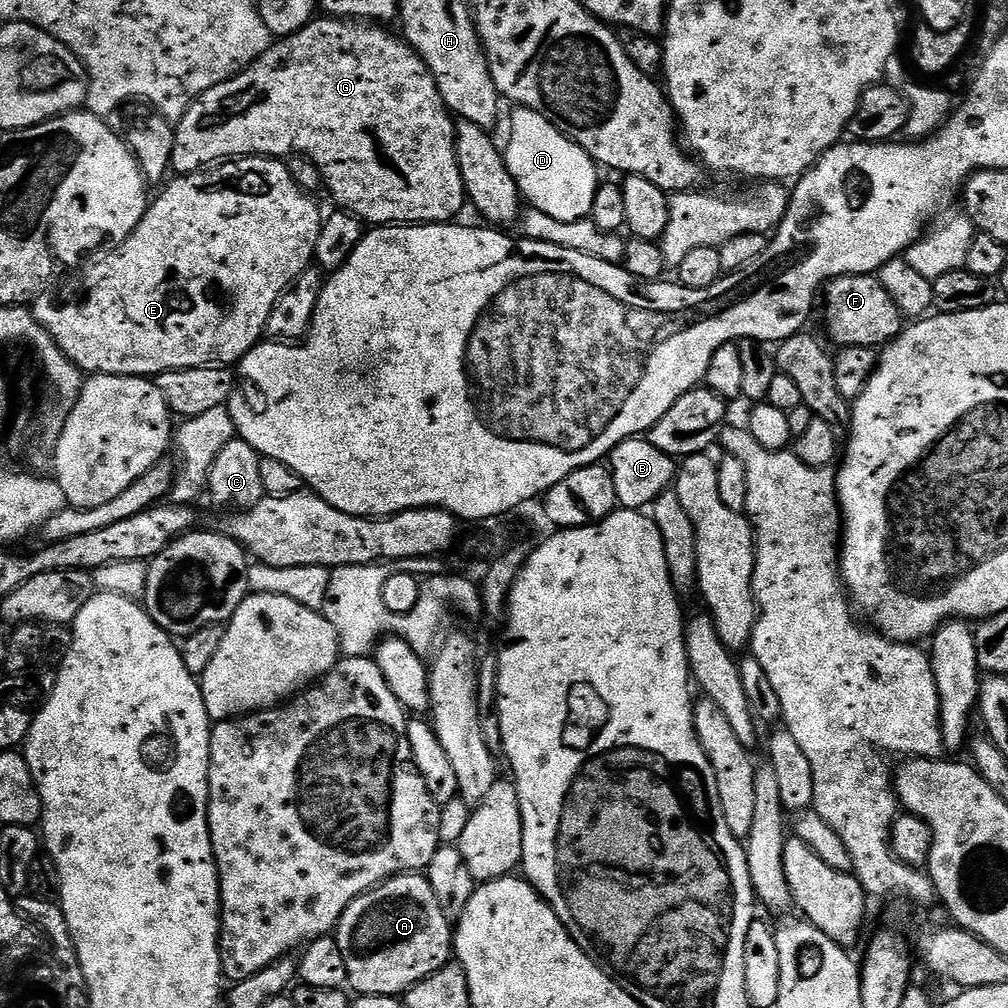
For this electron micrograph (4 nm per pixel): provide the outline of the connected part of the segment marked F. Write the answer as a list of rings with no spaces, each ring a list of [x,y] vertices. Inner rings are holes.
[[[879,275],[839,276],[829,280],[822,292],[824,320],[836,346],[879,349],[896,339],[906,327],[906,317],[887,292]]]

